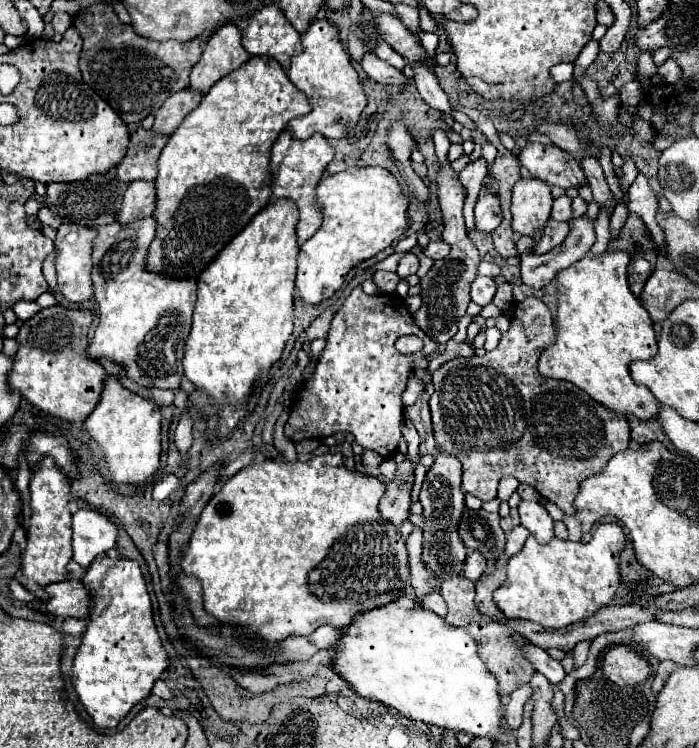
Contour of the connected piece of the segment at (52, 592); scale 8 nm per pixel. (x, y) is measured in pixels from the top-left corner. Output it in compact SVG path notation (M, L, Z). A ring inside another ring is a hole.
M80 578L64 580L46 586L48 600L34 604L38 610L48 610L54 616L64 618L88 618L92 606L92 592L82 584Z

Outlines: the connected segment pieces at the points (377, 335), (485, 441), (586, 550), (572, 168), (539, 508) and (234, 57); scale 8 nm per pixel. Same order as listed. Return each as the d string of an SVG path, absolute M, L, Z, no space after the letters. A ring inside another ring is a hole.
M354 288L344 306L336 312L326 348L318 358L318 366L310 380L300 386L296 404L286 422L286 436L294 442L304 439L322 439L336 432L352 432L356 442L366 450L376 450L390 458L402 440L402 392L420 356L432 354L438 348L412 320L404 300L398 294L368 296L362 288ZM414 334L424 340L424 354L404 356L394 348L400 336ZM308 430L308 438L306 438Z
M526 298L524 302L516 302L514 304L514 316L512 316L512 326L508 332L502 334L502 340L498 344L498 348L494 348L492 352L486 352L482 358L478 356L472 356L472 358L454 358L446 364L442 364L434 374L432 374L432 384L434 384L434 394L430 398L430 410L432 410L432 424L434 424L434 438L436 438L436 444L442 452L446 454L452 454L460 460L462 468L464 468L464 474L462 474L462 490L480 498L482 502L488 502L488 500L494 500L496 498L496 488L498 488L498 482L500 478L504 476L514 476L518 482L522 484L528 484L532 488L538 490L538 494L550 502L554 502L564 514L574 514L574 498L580 490L580 484L594 476L594 474L600 474L604 470L604 466L608 464L608 460L626 450L628 444L630 444L630 426L628 426L628 420L624 418L616 418L610 410L606 410L604 406L600 406L596 400L590 400L588 394L584 394L582 390L578 390L574 384L570 382L564 382L564 380L552 380L552 378L542 378L538 374L538 358L540 358L540 352L544 352L544 348L548 348L552 342L556 340L556 330L552 326L552 314L550 310L546 308L544 302L540 302L538 298Z
M616 522L600 524L588 544L570 542L570 540L562 542L554 538L548 546L540 546L530 536L524 548L512 556L512 562L508 562L508 580L504 582L504 586L500 586L500 590L496 590L494 600L508 618L530 620L552 630L560 630L570 624L584 622L586 618L594 616L600 608L610 606L614 602L622 584L620 582L620 552L624 548L624 542L626 542L624 530Z
M528 142L520 148L518 160L530 170L530 174L542 182L560 186L560 188L580 188L588 184L580 160L570 156L558 146L544 146Z
M522 500L518 506L522 526L530 530L530 534L540 542L548 544L554 538L554 520L546 512L546 508L540 502L528 502Z
M222 24L210 36L202 52L202 60L192 68L190 88L206 94L220 78L242 66L250 54L240 44L240 30L236 24Z

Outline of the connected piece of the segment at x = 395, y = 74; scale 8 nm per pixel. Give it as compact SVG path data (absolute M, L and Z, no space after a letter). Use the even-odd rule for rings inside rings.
M366 52L364 54L364 60L360 62L360 66L364 68L364 72L372 78L372 80L376 80L376 82L380 82L380 84L406 84L408 82L408 78L402 74L402 70L398 70L398 68L394 68L394 66L390 66L390 64L386 64L384 60L380 60L376 54L372 54L372 52Z

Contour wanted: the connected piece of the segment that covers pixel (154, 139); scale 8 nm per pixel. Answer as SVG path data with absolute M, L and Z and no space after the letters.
M138 126L132 132L128 152L124 160L118 164L118 178L122 182L134 180L156 180L158 174L158 156L162 148L168 144L170 134L160 134L154 130L144 130Z

